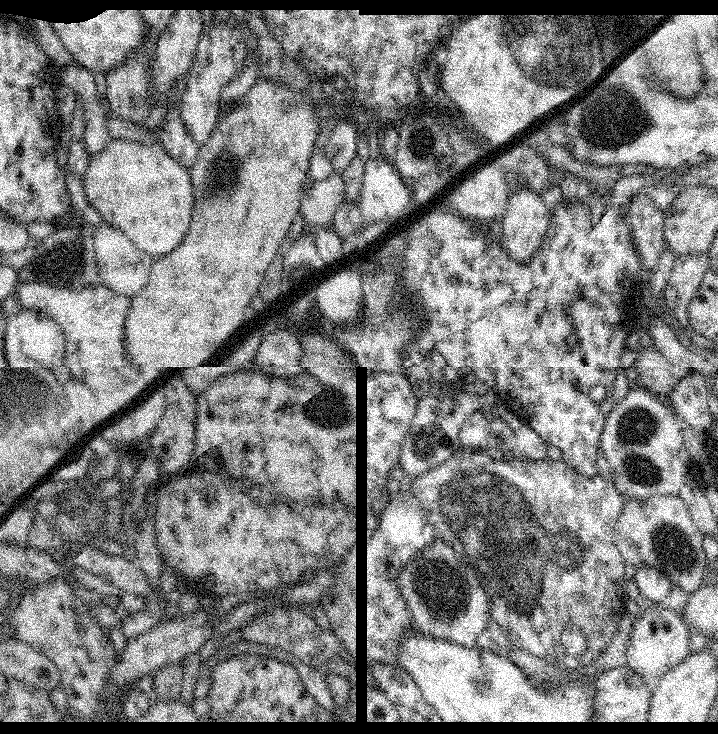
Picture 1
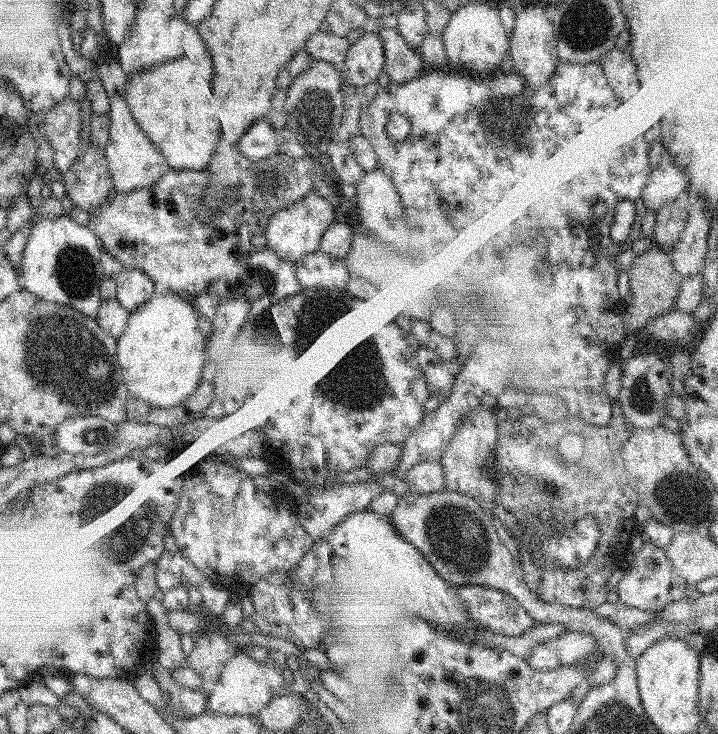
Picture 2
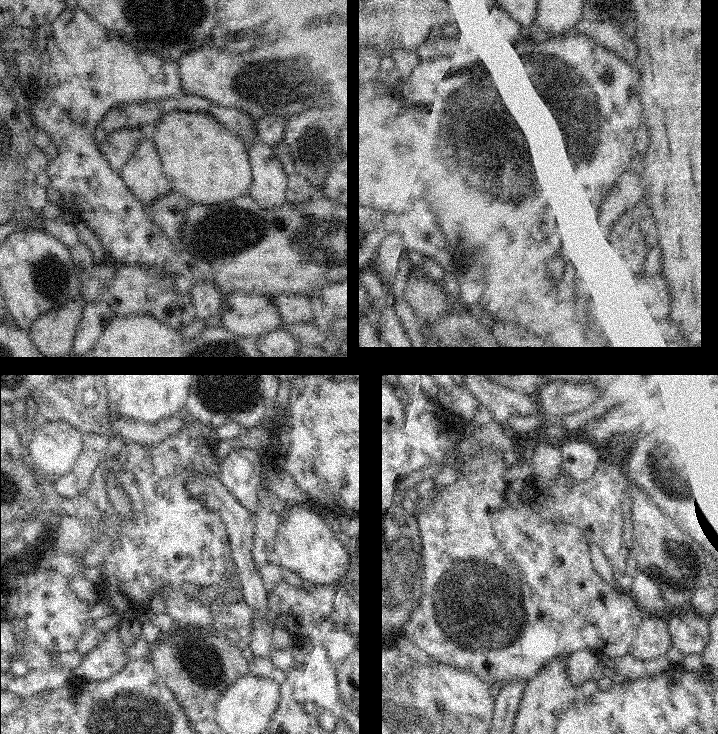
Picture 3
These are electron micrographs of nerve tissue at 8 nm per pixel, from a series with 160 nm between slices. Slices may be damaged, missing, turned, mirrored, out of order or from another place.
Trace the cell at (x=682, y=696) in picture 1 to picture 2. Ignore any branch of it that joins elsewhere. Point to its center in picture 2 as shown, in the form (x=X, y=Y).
(x=668, y=672)

